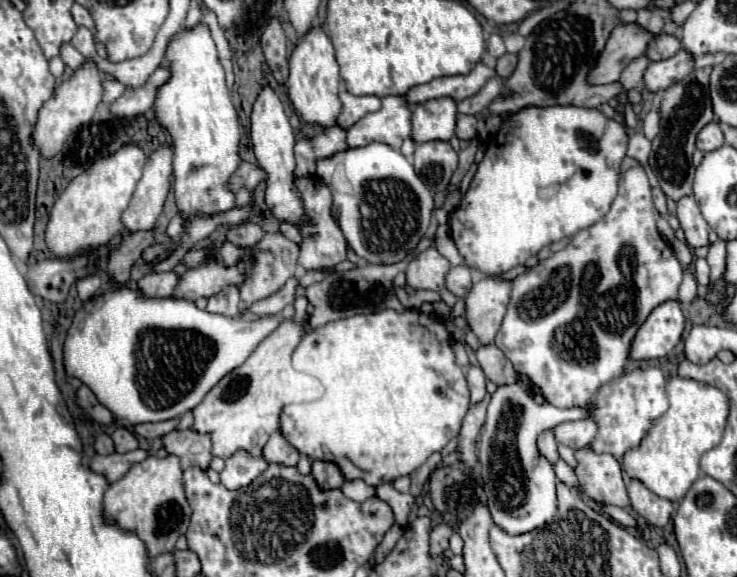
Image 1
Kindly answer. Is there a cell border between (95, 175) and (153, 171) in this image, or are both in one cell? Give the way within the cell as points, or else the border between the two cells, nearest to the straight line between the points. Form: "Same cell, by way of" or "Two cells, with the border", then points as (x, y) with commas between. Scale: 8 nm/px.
Two cells, with the border (121, 231), (122, 214), (126, 211), (136, 186), (142, 177), (147, 157)

